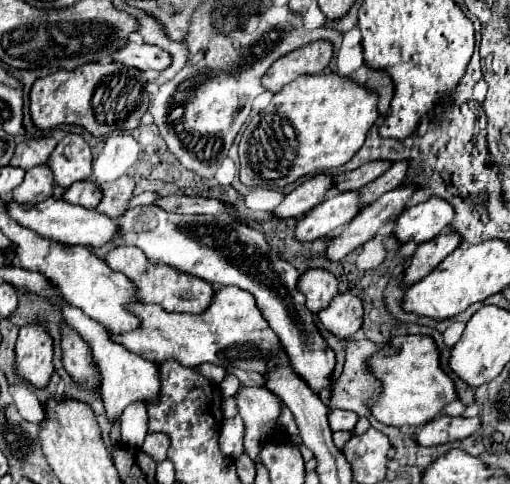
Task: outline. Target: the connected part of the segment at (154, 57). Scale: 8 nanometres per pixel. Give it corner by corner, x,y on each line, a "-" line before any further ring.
127,42
119,52
113,52
113,62
137,70
165,70
171,64
171,56
157,46

